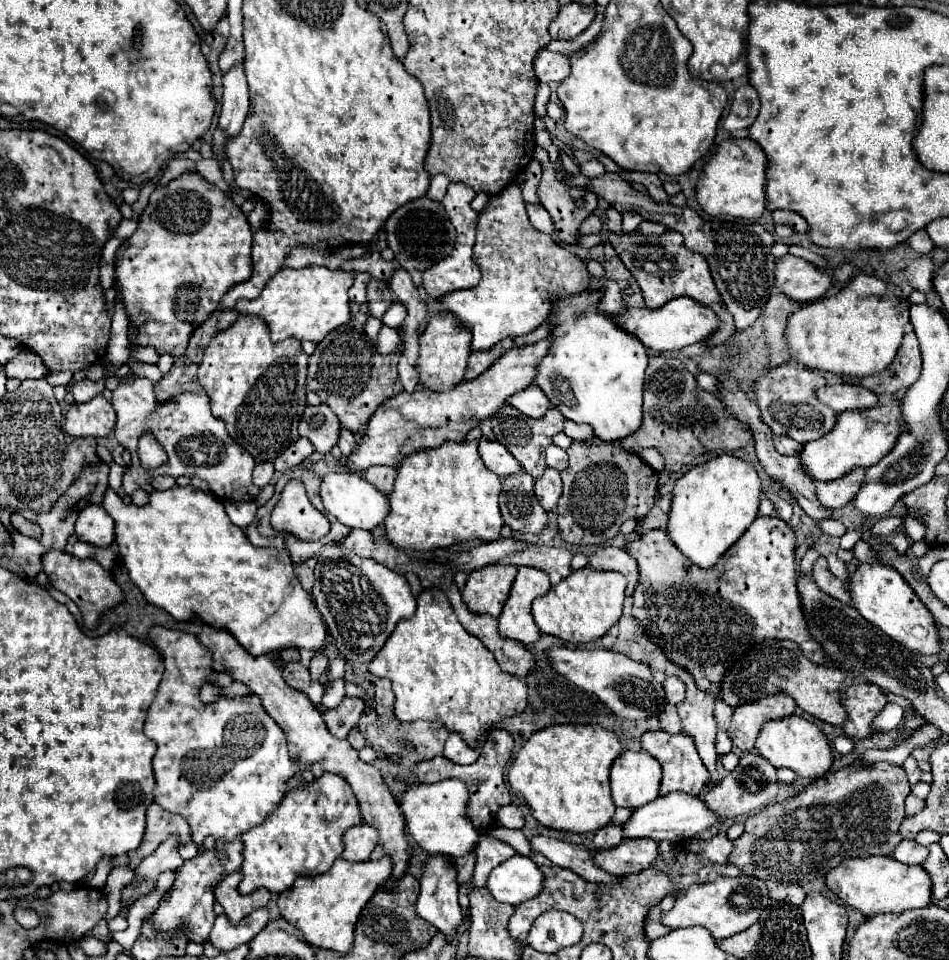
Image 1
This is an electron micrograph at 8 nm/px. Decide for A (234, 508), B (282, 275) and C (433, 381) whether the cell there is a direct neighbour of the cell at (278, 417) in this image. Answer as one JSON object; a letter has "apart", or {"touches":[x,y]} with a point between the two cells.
{"A":"apart","B":{"touches":[269,330]},"C":"apart"}

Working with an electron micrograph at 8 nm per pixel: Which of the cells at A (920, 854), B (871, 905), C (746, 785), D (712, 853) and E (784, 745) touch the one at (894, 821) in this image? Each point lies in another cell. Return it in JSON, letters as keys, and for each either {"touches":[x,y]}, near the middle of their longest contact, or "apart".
{"A":{"touches":[896,846]},"B":{"touches":[854,857]},"C":{"touches":[764,807]},"D":{"touches":[731,852]},"E":{"touches":[820,777]}}

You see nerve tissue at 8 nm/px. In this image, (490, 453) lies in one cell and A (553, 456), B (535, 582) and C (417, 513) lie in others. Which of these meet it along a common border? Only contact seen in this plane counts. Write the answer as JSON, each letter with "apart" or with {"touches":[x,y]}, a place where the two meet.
{"A":"apart","B":"apart","C":{"touches":[484,463]}}

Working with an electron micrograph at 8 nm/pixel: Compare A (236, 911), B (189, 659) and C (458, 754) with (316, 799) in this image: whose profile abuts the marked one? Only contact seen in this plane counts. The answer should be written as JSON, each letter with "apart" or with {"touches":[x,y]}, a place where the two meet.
{"A":{"touches":[240,882]},"B":{"touches":[266,817]},"C":"apart"}

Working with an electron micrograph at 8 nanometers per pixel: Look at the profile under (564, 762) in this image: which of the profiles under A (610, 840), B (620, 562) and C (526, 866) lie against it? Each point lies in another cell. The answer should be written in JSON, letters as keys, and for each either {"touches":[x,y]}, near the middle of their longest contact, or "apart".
{"A":{"touches":[602,827]},"B":"apart","C":"apart"}

